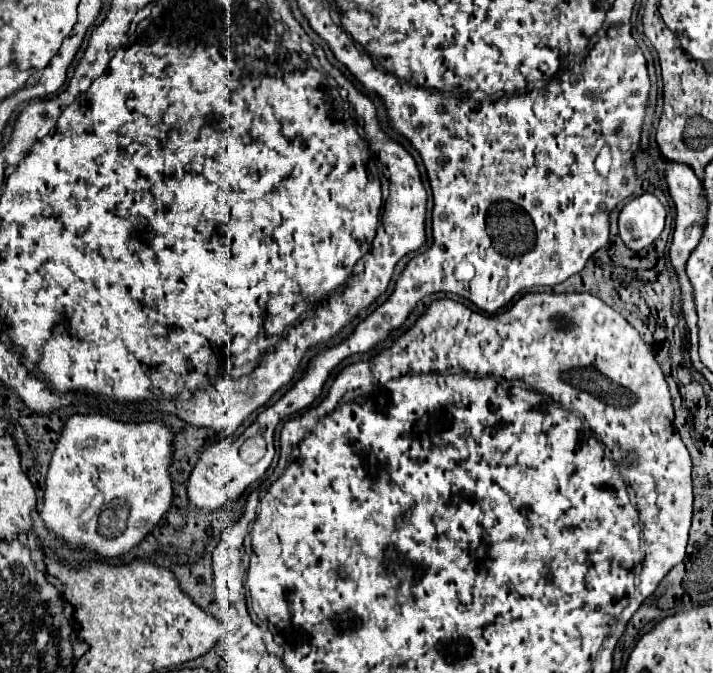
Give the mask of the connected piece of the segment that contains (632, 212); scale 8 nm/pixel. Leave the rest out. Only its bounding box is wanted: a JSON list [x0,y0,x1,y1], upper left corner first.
[618,194,666,252]

